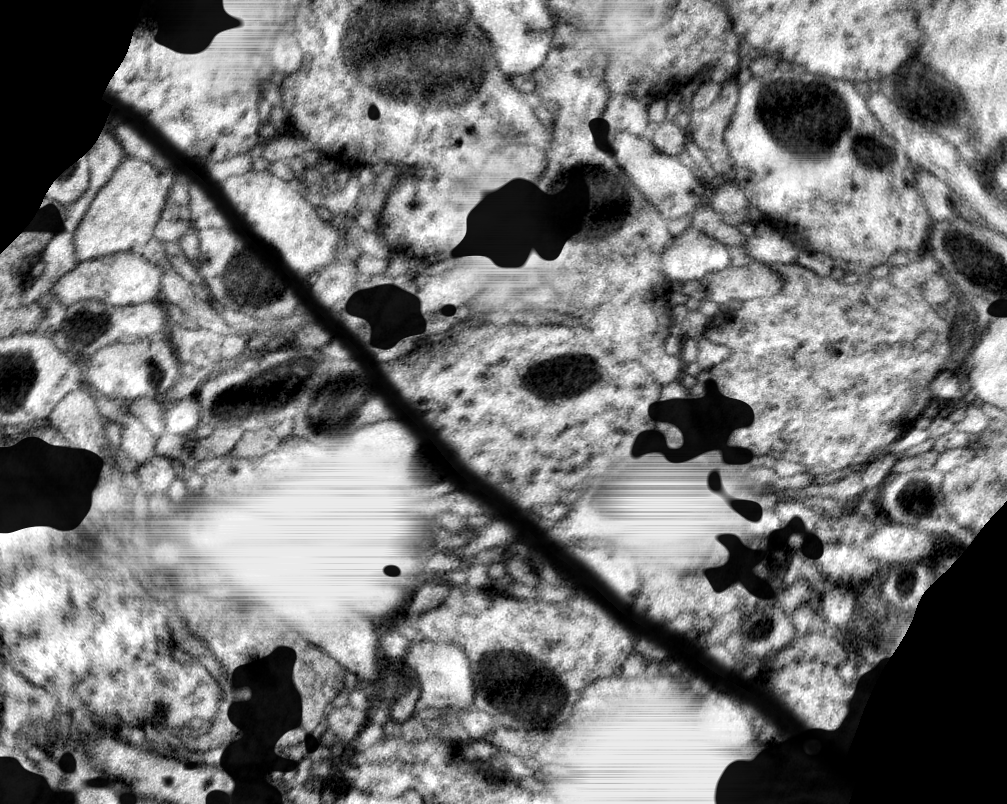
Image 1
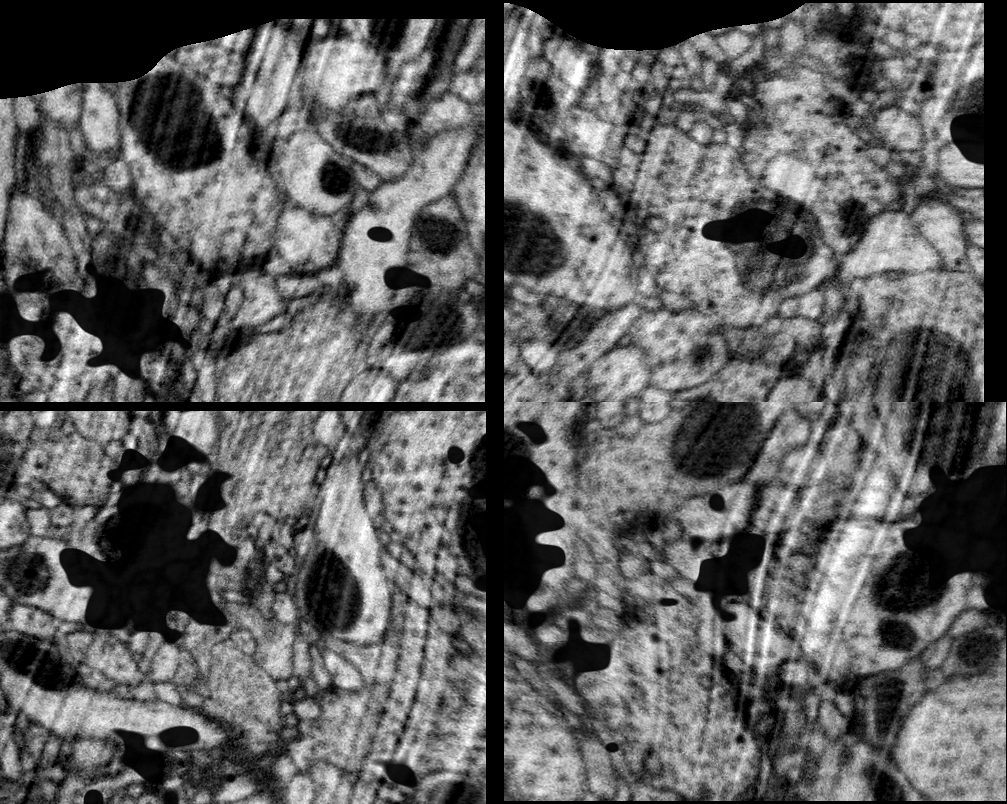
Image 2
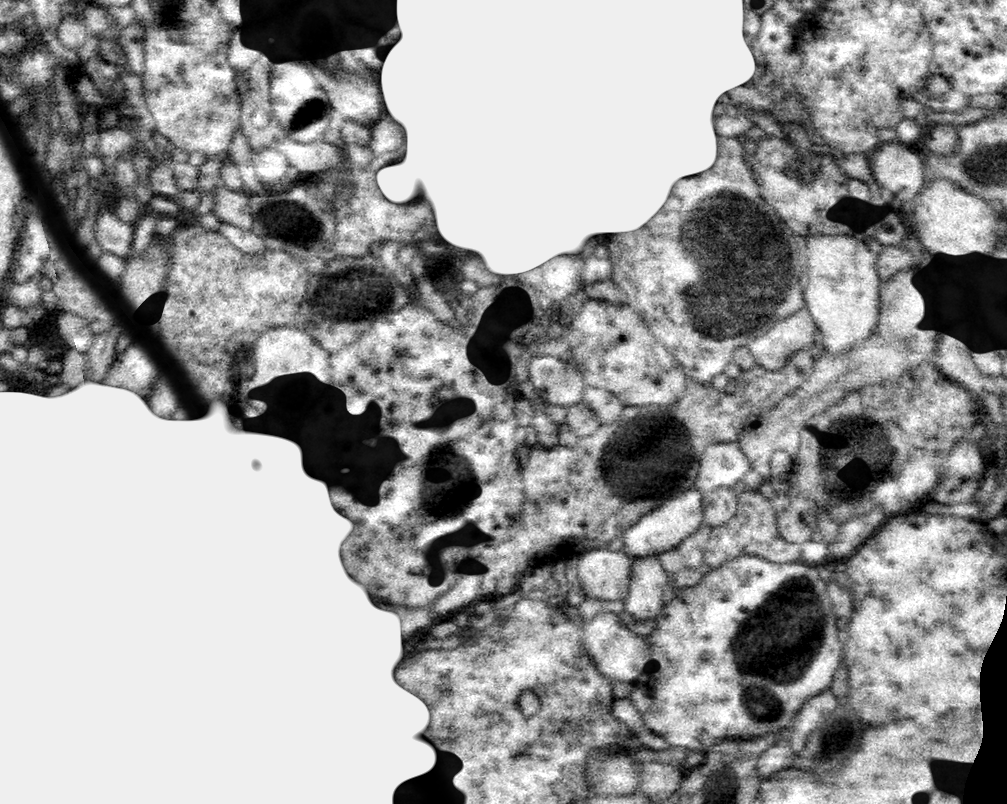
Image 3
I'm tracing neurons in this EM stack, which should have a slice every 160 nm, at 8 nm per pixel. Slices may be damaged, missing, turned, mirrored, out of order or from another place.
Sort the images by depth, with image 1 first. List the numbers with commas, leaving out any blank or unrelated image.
1, 3, 2

